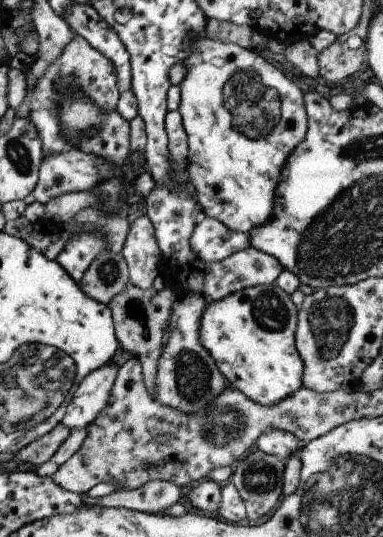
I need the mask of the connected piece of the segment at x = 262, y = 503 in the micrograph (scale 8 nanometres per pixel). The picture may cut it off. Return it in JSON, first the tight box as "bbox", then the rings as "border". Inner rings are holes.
{"bbox":[228,448,284,521],"border":[[[255,448],[247,451],[243,457],[235,461],[228,481],[235,486],[239,497],[243,500],[246,518],[249,521],[261,519],[275,505],[275,501],[279,501],[282,494],[283,470],[284,461]]]}

